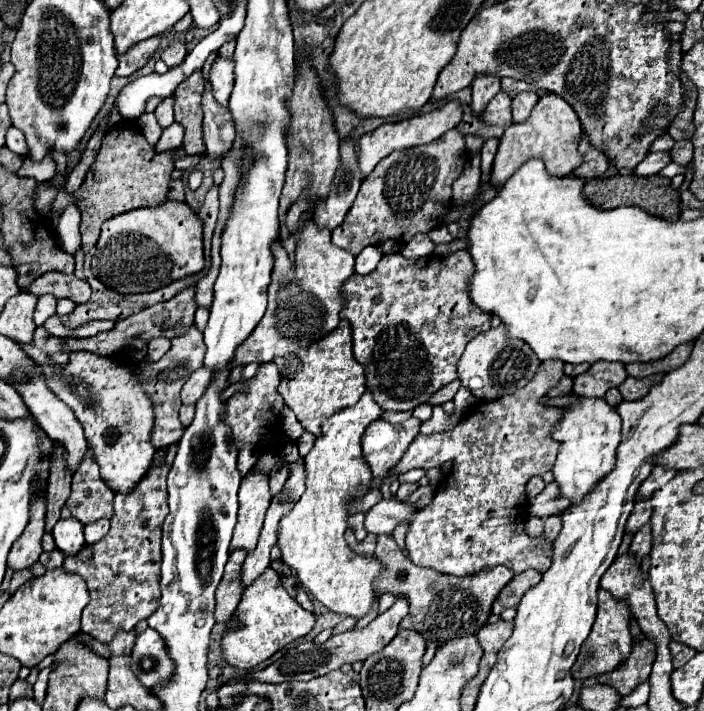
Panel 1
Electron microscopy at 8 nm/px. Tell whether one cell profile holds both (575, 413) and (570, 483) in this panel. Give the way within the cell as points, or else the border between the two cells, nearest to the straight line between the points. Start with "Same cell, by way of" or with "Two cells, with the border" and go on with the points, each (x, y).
Same cell, by way of (586, 437), (570, 475)

